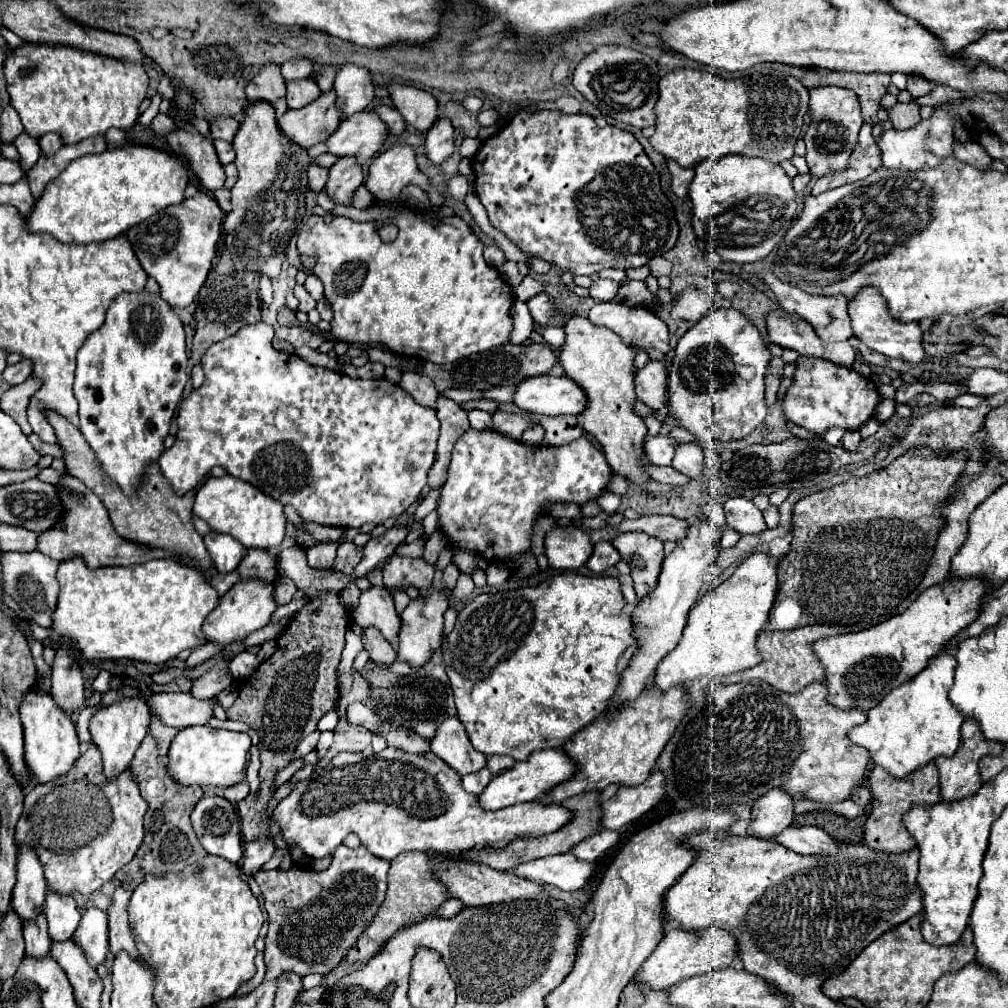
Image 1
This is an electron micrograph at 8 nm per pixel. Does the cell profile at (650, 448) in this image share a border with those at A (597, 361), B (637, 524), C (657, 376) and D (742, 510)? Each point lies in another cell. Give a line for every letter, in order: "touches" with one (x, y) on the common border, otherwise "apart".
A: touches (643, 450)
B: apart
C: apart
D: apart

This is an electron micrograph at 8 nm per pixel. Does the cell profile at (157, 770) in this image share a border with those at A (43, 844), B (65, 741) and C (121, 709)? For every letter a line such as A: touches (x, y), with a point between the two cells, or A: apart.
A: touches (142, 820)
B: apart
C: touches (137, 749)

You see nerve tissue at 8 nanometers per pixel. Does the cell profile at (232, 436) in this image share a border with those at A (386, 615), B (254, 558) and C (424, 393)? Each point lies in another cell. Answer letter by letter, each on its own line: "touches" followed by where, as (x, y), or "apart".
A: apart
B: apart
C: touches (413, 398)

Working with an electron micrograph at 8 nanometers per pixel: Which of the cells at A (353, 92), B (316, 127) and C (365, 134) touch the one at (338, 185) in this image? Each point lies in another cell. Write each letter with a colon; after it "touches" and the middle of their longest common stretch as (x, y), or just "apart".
A: apart
B: apart
C: touches (353, 158)

